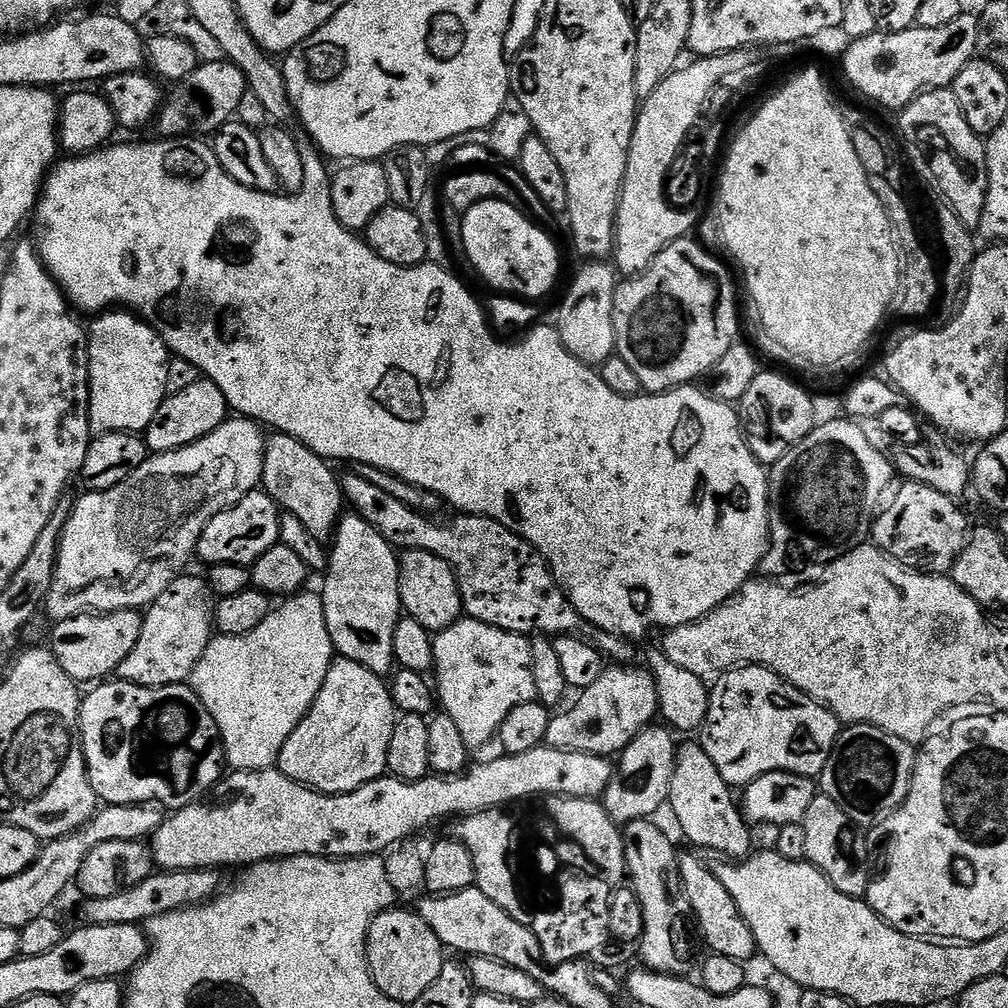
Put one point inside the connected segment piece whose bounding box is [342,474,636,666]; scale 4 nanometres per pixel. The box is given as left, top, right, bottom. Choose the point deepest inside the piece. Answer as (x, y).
(503, 581)

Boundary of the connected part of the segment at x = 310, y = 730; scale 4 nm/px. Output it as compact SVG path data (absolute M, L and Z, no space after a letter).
M333 659L318 698L282 746L279 771L326 796L358 790L388 772L390 734L397 715L389 685L381 677L353 660Z

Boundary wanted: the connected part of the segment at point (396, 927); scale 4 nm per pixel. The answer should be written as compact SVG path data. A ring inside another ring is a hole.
M393 906L387 912L380 912L370 922L366 954L368 969L372 972L374 982L386 998L394 998L394 1002L402 1002L406 1006L422 998L430 986L434 986L434 978L442 974L442 966L446 963L444 943L422 922L419 911L407 912L401 906Z

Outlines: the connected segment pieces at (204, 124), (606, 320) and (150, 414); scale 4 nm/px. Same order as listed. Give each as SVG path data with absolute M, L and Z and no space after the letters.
M226 58L201 63L165 99L159 113L159 135L164 138L208 138L220 131L225 124L233 123L236 111L244 104L244 95L250 92L248 74L238 70L236 64Z
M584 262L560 304L560 317L554 321L554 327L560 333L566 350L570 350L578 362L599 366L615 353L614 294L617 283L618 273L611 263Z
M127 310L97 315L88 332L88 421L96 434L147 433L168 391L168 347L156 330Z

